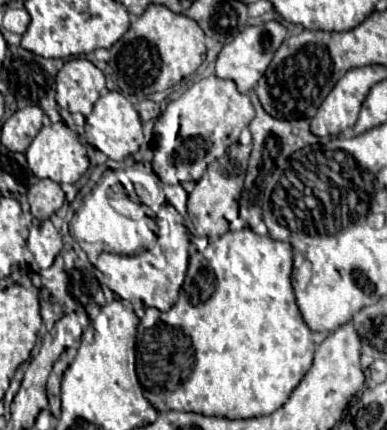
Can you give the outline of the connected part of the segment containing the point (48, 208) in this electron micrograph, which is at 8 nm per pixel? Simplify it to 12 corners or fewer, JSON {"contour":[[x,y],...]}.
{"contour":[[53,180],[30,186],[31,214],[47,220],[65,202]]}

